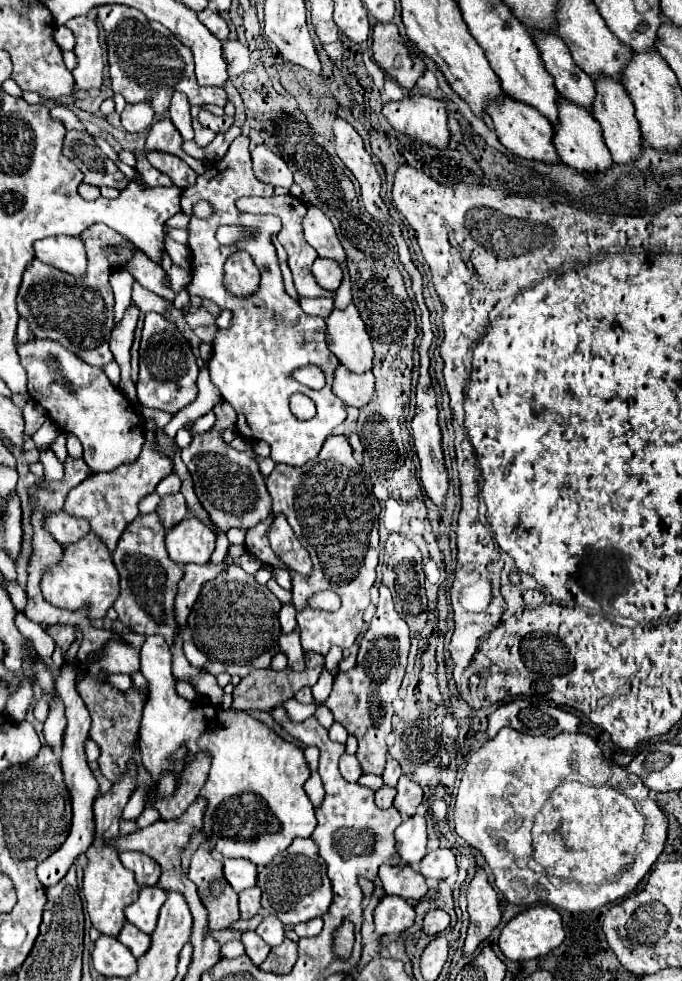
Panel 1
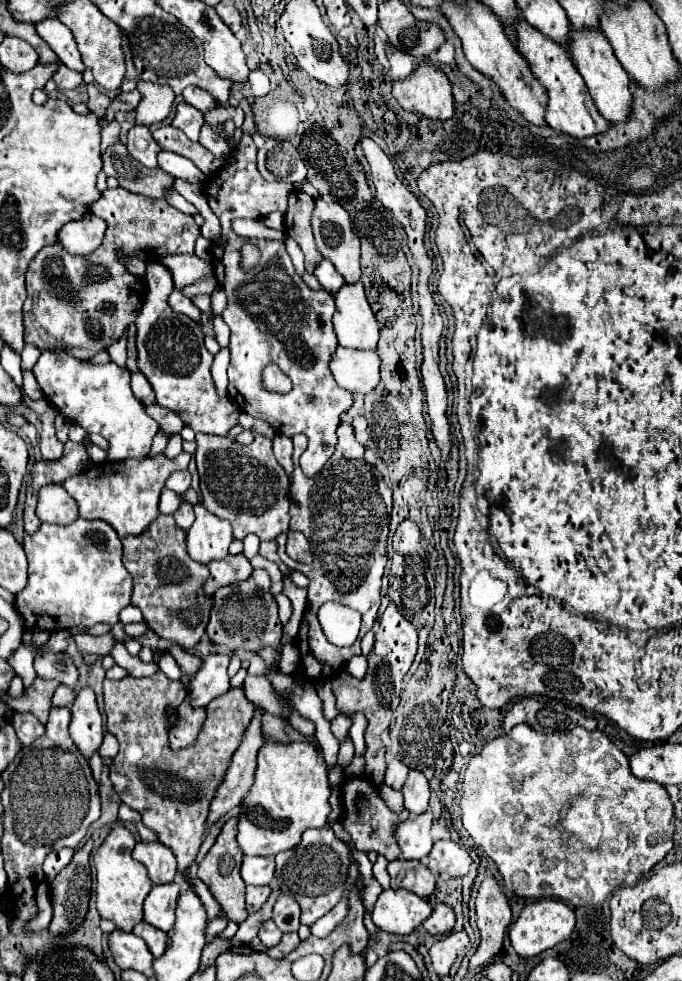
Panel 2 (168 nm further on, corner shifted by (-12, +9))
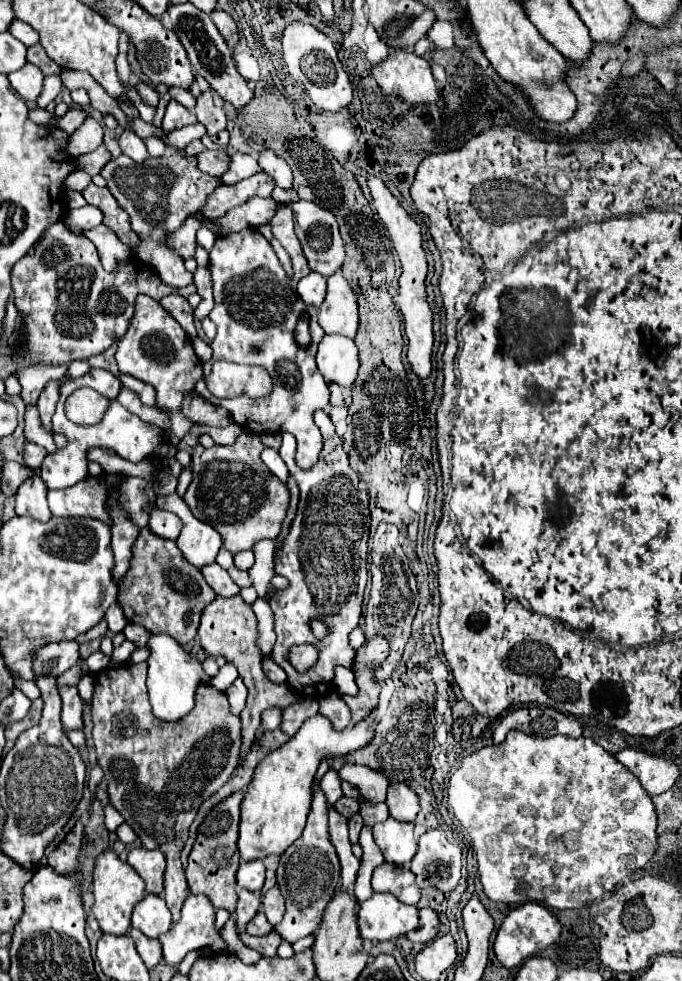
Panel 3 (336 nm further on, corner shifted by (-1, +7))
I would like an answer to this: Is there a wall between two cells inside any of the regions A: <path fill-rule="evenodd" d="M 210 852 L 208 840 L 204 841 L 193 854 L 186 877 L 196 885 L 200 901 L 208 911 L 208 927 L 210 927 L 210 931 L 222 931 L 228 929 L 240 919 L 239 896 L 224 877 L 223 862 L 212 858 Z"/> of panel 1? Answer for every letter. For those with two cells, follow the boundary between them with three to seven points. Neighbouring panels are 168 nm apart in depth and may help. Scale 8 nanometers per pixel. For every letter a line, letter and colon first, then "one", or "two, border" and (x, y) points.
A: one

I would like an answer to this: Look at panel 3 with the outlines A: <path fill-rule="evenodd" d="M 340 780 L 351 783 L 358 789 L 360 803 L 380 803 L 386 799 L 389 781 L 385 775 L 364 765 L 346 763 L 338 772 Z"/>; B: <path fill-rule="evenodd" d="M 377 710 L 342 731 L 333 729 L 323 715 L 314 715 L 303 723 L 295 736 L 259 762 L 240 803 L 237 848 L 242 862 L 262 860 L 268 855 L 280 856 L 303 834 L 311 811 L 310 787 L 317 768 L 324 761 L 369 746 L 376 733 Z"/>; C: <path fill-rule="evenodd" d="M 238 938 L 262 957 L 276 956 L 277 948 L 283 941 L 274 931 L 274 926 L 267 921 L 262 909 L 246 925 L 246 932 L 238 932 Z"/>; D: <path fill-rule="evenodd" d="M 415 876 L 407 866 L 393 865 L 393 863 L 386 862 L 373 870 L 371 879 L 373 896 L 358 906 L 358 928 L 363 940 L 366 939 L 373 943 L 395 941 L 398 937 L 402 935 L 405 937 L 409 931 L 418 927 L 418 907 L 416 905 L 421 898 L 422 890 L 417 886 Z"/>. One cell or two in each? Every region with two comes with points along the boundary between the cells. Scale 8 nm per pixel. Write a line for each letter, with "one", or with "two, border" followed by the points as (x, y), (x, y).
A: one
B: one
C: two, border (273, 931), (264, 935), (254, 935), (246, 932)
D: two, border (374, 892), (392, 894), (399, 901), (415, 906)

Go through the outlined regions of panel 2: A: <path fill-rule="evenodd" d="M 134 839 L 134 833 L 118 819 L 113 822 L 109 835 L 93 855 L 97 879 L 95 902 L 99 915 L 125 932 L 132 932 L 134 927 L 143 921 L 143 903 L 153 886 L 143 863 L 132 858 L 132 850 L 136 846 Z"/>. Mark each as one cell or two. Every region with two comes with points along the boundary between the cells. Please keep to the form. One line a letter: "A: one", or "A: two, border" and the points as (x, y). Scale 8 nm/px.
A: one

